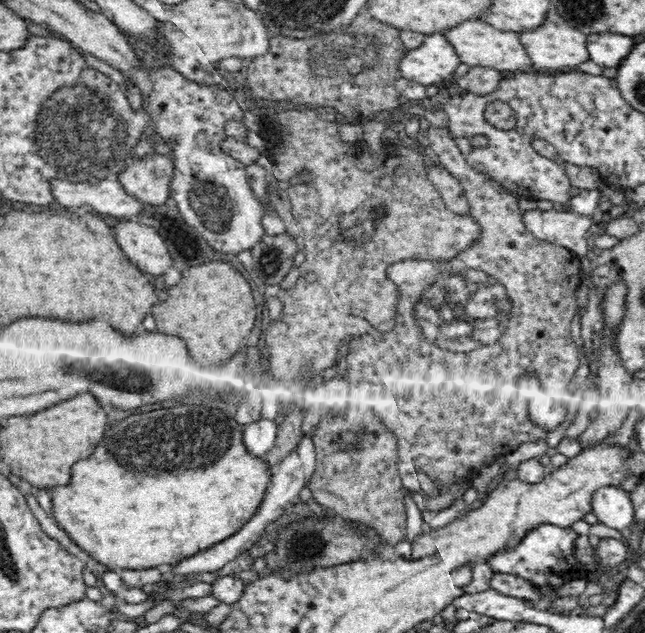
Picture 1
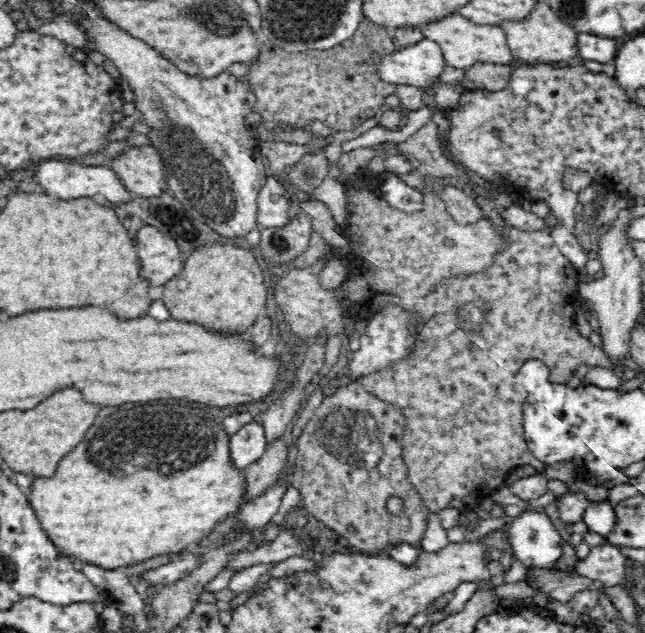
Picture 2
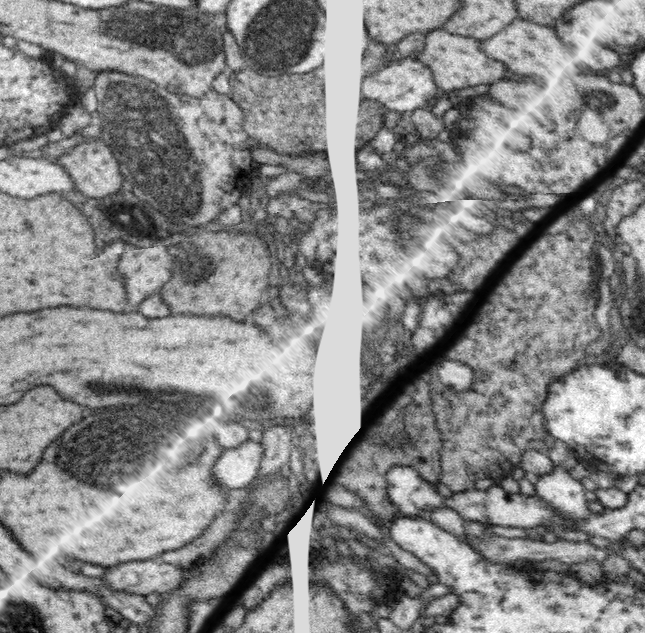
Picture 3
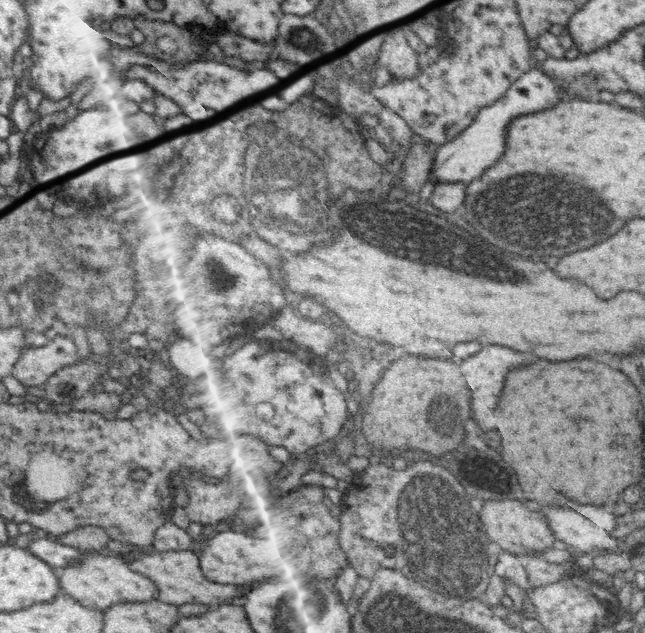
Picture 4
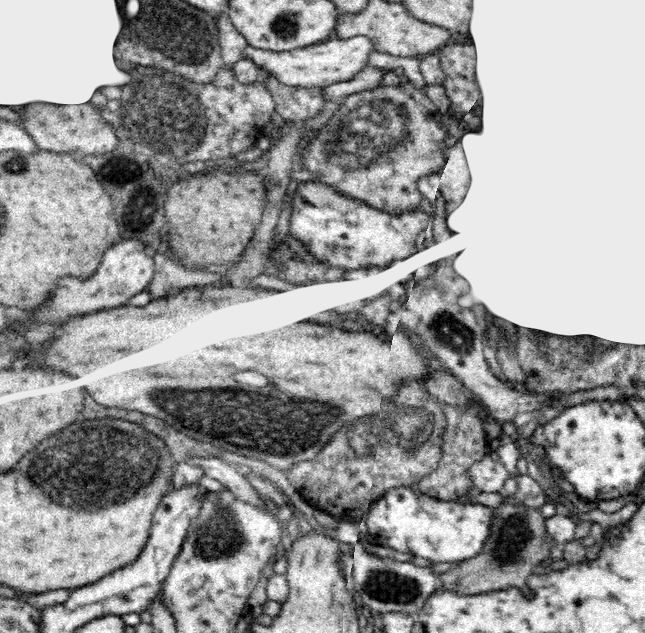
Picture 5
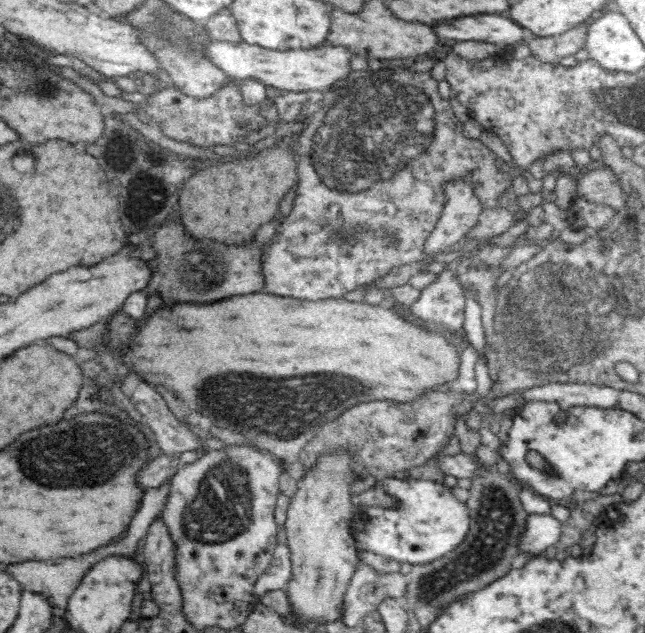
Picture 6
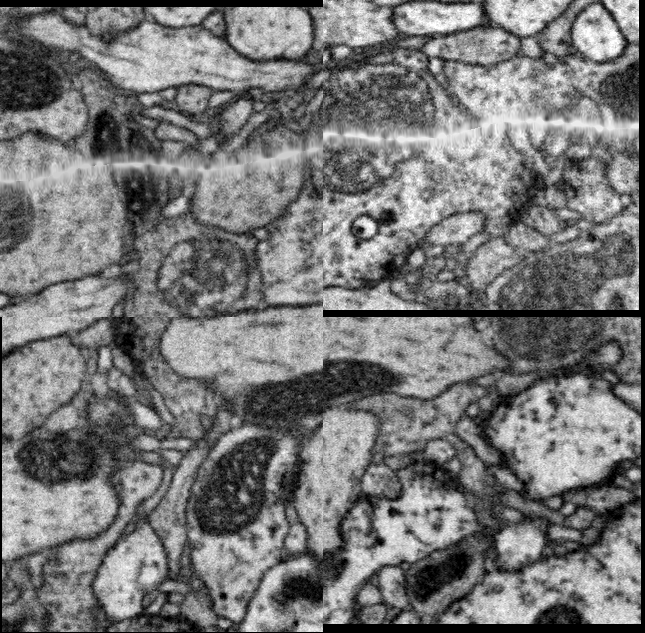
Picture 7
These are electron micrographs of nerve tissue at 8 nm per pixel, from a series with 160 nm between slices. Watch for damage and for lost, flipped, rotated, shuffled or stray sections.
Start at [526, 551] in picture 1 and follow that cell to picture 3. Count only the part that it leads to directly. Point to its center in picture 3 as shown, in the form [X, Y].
[563, 493]

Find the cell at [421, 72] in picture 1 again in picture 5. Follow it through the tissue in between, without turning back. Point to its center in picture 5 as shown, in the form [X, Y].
[333, 62]

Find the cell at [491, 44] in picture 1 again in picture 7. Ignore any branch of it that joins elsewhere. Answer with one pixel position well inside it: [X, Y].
[349, 19]

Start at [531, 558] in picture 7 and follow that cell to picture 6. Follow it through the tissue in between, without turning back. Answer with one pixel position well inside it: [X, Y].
[542, 531]

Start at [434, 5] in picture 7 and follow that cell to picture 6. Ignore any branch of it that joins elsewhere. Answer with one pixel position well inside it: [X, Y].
[484, 28]

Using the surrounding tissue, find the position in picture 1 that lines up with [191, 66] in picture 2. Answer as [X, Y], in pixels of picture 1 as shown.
[198, 82]

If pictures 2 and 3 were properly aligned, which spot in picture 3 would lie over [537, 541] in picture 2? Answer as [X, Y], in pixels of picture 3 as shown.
[567, 520]

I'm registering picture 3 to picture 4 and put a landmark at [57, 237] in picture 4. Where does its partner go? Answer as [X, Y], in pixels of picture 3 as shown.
[633, 330]

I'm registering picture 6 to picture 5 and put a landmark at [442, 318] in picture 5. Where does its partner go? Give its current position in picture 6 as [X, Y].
[435, 316]

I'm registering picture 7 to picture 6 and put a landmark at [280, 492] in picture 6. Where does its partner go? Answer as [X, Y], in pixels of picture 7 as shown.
[286, 490]

